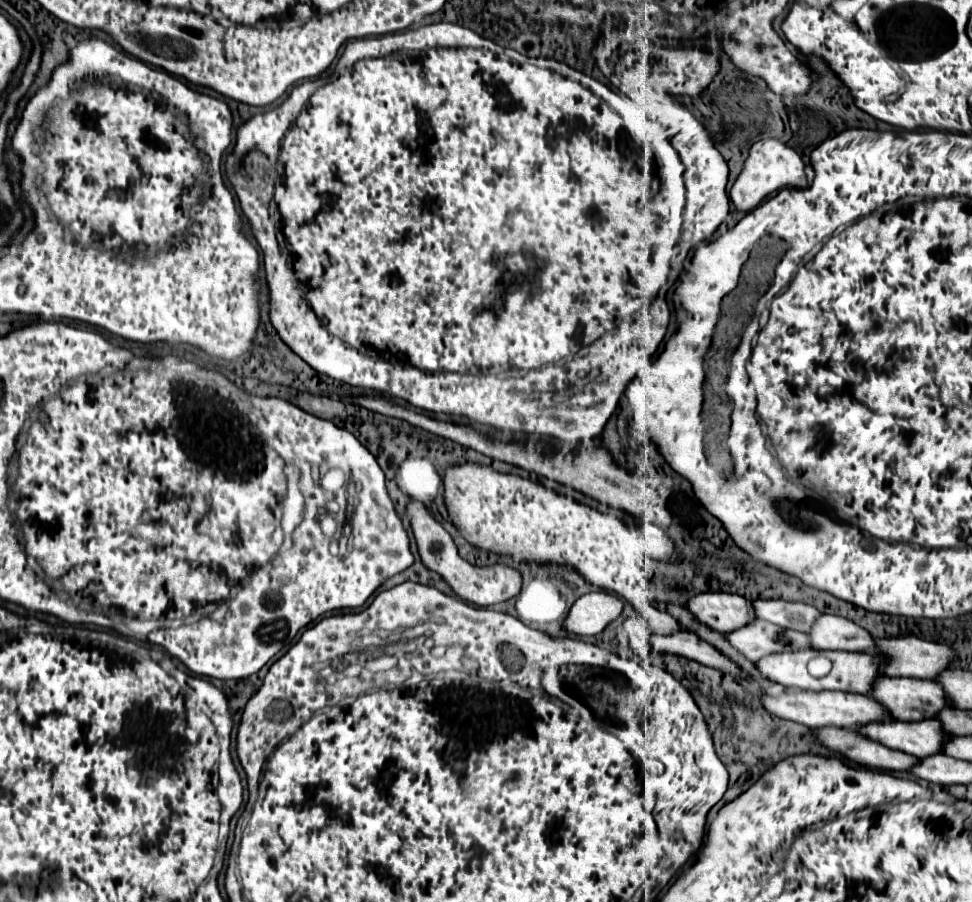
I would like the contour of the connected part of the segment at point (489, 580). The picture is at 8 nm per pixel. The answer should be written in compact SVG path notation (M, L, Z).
M410 502L406 506L408 514L410 514L410 520L412 520L412 530L414 530L414 538L418 542L418 552L420 552L420 558L422 562L438 572L450 586L452 590L462 598L462 600L468 600L476 606L490 606L490 604L498 604L498 602L504 602L508 598L514 598L520 594L520 588L522 588L522 574L510 566L504 566L504 564L492 564L492 566L484 566L484 568L478 568L478 566L472 566L468 564L460 554L458 554L458 548L452 540L452 536L442 528L442 524L438 524L430 514L428 510L424 508L424 504L420 502Z

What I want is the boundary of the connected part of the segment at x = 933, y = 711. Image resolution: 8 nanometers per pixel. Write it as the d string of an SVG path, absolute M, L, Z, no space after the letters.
M880 676L874 684L870 698L882 704L894 720L934 718L946 706L944 690L934 680Z

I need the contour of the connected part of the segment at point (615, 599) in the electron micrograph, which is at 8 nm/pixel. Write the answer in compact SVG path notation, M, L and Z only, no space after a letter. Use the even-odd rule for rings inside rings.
M594 590L574 602L564 622L564 628L572 636L600 634L612 620L616 620L622 614L622 610L624 602L620 596L606 590Z

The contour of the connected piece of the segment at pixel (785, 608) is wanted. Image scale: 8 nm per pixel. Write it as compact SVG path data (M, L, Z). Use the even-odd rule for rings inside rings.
M754 600L752 614L754 618L778 624L782 628L792 628L806 632L812 626L812 620L820 614L816 608L802 602L784 602L784 600Z

